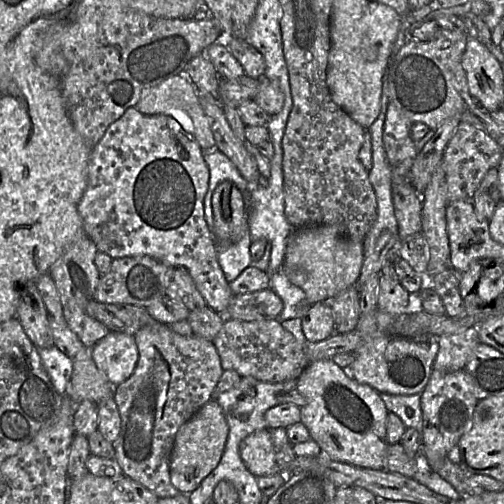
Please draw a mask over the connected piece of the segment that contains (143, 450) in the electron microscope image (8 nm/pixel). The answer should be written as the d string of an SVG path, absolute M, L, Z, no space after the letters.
M154 320L153 323L142 327L135 335L135 341L138 348L138 361L133 373L124 382L114 386L114 400L117 404L121 427L116 441L113 443L115 448L115 458L119 463L124 475L142 484L152 491L159 498L173 497L180 493L170 480L170 456L174 445L174 440L179 428L186 423L206 402L214 398L217 383L223 373L220 357L213 341L206 340L196 335L182 336L173 331L170 325L160 323Z

